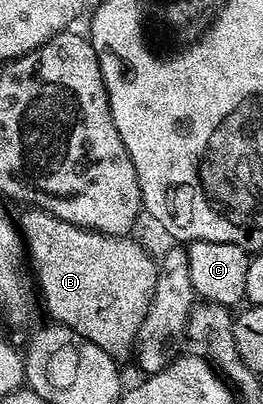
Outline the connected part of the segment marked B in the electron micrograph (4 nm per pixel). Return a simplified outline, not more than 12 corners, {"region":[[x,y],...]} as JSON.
{"region":[[28,208],[49,319],[131,359],[157,259]]}

